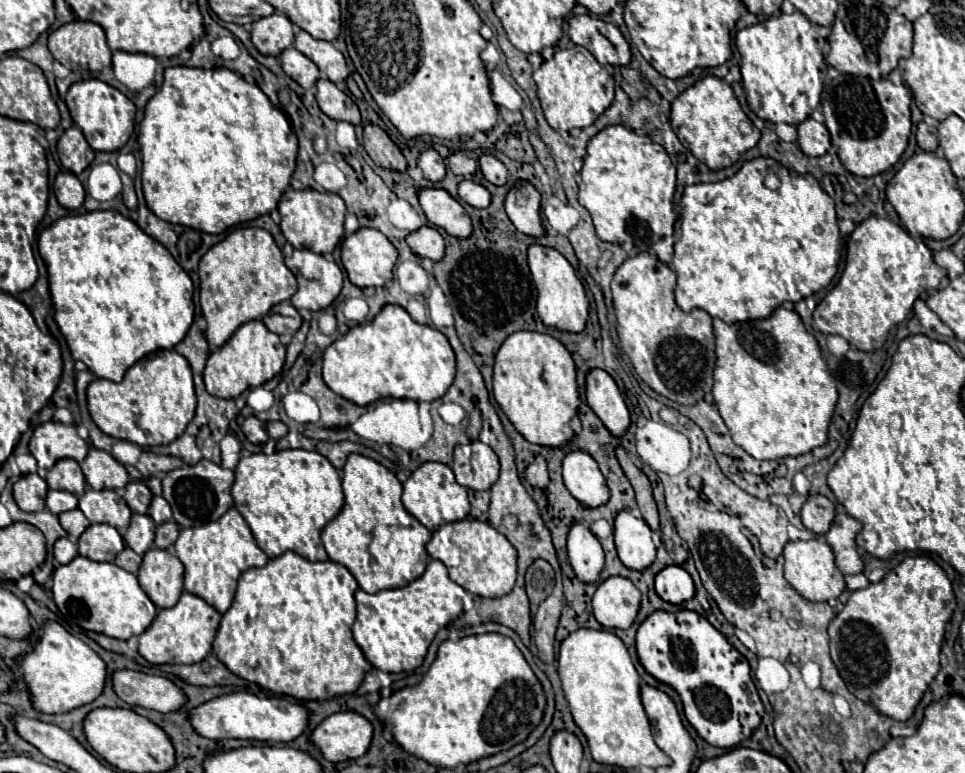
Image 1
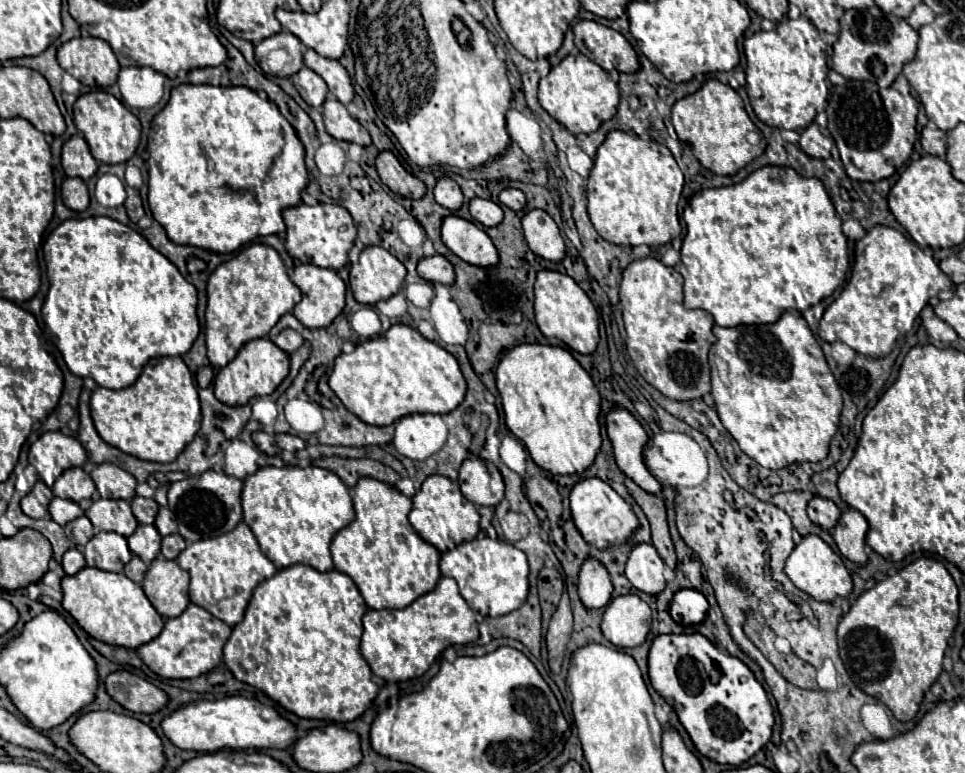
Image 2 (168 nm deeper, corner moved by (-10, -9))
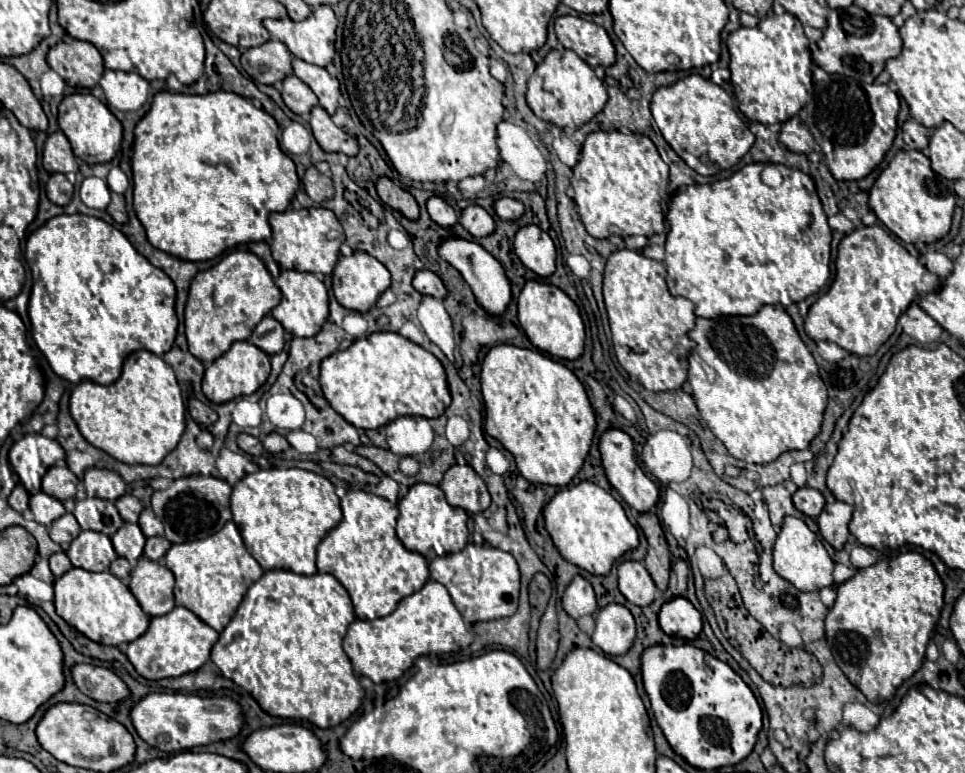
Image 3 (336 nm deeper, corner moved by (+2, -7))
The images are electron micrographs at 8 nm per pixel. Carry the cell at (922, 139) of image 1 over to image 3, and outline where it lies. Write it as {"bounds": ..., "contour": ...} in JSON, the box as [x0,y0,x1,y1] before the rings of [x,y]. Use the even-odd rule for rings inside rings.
{"bounds":[903,120,929,150],"contour":[[[907,120],[905,124],[903,124],[903,140],[905,140],[905,144],[907,146],[911,146],[911,148],[915,148],[915,150],[925,150],[927,148],[927,144],[929,144],[929,130],[923,126],[923,124],[919,124],[917,120]]]}

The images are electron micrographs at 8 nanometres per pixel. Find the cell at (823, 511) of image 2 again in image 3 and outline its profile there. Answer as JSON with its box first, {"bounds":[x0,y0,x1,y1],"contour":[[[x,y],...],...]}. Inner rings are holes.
{"bounds":[793,486,825,518],"contour":[[[803,486],[799,488],[795,494],[793,494],[793,504],[799,512],[803,512],[805,516],[811,516],[811,518],[817,518],[825,506],[825,500],[821,496],[819,490],[815,488],[809,488],[809,486]]]}

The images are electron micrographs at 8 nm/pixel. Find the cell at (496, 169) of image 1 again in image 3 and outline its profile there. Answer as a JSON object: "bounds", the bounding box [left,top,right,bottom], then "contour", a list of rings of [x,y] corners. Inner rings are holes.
{"bounds":[495,198,525,220],"contour":[[[499,198],[495,202],[495,212],[501,220],[519,220],[525,212],[523,204],[519,200],[513,200],[513,198]]]}

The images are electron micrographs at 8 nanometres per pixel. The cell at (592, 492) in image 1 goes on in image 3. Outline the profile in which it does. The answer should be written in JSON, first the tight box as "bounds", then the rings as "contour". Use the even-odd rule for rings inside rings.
{"bounds":[543,482,639,576],"contour":[[[579,482],[559,490],[543,508],[543,518],[559,554],[593,576],[607,576],[617,558],[639,546],[639,534],[625,516],[623,506],[593,482]]]}

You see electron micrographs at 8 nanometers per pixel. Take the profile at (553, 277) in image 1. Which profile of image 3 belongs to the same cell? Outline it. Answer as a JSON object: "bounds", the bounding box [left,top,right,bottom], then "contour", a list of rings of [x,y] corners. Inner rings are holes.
{"bounds":[517,280,585,360],"contour":[[[531,280],[521,290],[517,306],[519,306],[519,324],[525,330],[529,342],[537,350],[563,360],[577,360],[583,354],[585,326],[575,302],[563,290]]]}

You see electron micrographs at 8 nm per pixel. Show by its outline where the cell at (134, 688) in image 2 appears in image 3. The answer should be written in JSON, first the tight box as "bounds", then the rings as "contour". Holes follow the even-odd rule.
{"bounds":[71,664,129,702],"contour":[[[75,664],[71,668],[75,686],[97,702],[121,702],[129,696],[125,682],[107,668],[93,664]]]}

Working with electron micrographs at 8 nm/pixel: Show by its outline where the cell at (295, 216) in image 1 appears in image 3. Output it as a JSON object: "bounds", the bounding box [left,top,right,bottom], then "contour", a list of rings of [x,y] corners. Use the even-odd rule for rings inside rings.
{"bounds":[269,208,345,274],"contour":[[[311,208],[305,210],[285,210],[285,212],[273,212],[269,216],[269,226],[273,230],[273,242],[271,242],[271,254],[273,260],[285,268],[285,270],[299,270],[299,272],[311,272],[311,274],[331,274],[339,256],[339,246],[345,242],[343,228],[335,214],[327,208]]]}

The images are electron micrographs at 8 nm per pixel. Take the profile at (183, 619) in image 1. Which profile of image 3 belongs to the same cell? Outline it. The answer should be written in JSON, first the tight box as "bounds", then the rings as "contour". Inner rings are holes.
{"bounds":[125,606,219,680],"contour":[[[175,606],[169,614],[151,618],[147,632],[129,644],[125,654],[139,676],[147,680],[161,680],[199,670],[209,660],[211,648],[217,642],[217,638],[219,634],[203,620],[199,620],[191,610]]]}

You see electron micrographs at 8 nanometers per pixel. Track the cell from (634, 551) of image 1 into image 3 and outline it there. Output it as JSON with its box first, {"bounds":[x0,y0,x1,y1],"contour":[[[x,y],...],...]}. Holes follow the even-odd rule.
{"bounds":[619,562,655,606],"contour":[[[641,562],[619,564],[619,590],[635,606],[649,606],[655,600],[655,584]]]}

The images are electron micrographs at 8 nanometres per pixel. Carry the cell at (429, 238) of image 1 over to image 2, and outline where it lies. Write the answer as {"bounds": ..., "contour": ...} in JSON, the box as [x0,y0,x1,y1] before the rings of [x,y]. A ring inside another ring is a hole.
{"bounds":[417,254,455,284],"contour":[[[435,254],[435,256],[429,256],[429,258],[419,260],[417,272],[419,272],[421,278],[425,278],[429,282],[453,284],[453,280],[455,280],[453,266],[451,266],[451,262],[443,254]]]}

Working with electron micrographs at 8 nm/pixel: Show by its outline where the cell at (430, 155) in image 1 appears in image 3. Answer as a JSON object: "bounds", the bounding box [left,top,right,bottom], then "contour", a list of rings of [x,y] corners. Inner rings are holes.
{"bounds":[427,196,457,228],"contour":[[[431,196],[427,202],[427,210],[431,220],[443,228],[453,228],[457,224],[455,210],[441,196]]]}

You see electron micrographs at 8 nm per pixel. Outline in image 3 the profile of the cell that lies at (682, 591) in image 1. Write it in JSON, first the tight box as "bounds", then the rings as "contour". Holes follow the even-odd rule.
{"bounds":[659,598,703,640],"contour":[[[673,598],[663,604],[659,612],[659,624],[669,636],[693,640],[699,636],[703,620],[687,598]]]}

